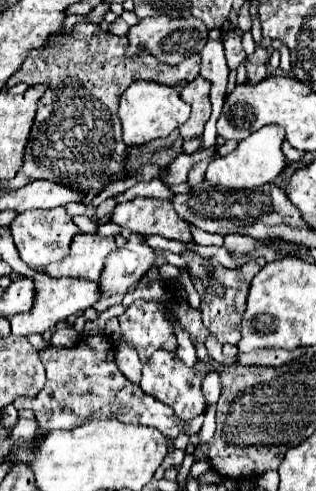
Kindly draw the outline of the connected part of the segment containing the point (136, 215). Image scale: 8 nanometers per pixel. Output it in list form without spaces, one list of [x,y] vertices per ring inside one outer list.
[[[135,198],[119,204],[111,220],[135,234],[159,234],[163,238],[189,242],[189,224],[173,210],[171,200]]]

